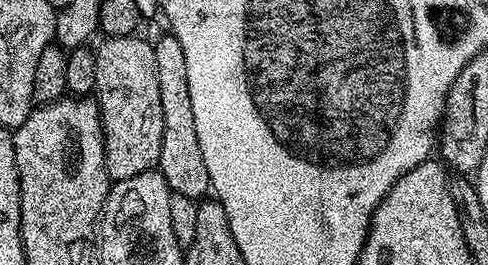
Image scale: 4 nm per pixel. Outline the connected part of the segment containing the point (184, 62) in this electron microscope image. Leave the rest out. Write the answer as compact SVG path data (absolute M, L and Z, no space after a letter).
M166 32L154 42L154 51L156 52L156 80L160 83L160 108L164 108L164 140L160 140L160 160L157 164L157 169L164 176L167 186L170 187L173 193L180 196L188 196L195 200L202 200L211 193L210 177L208 176L208 167L204 165L204 152L200 152L200 140L196 136L196 116L192 113L192 96L188 92L188 59L184 56L184 47L180 44L180 40L176 40L176 36Z

